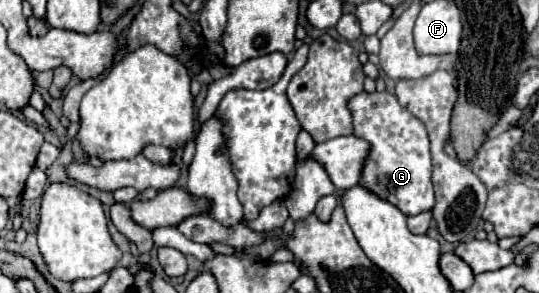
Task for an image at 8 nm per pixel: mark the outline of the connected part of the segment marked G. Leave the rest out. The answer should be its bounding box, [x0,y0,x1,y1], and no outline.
[347,92,435,216]

